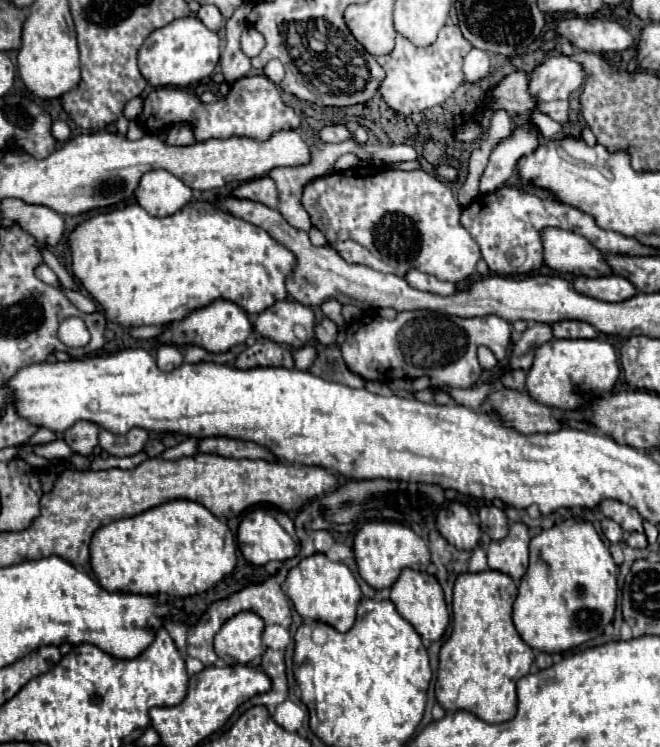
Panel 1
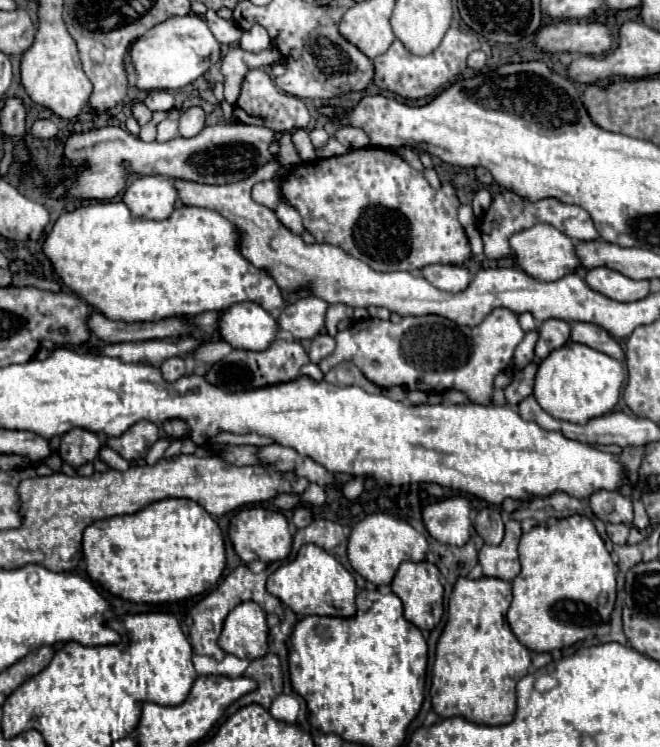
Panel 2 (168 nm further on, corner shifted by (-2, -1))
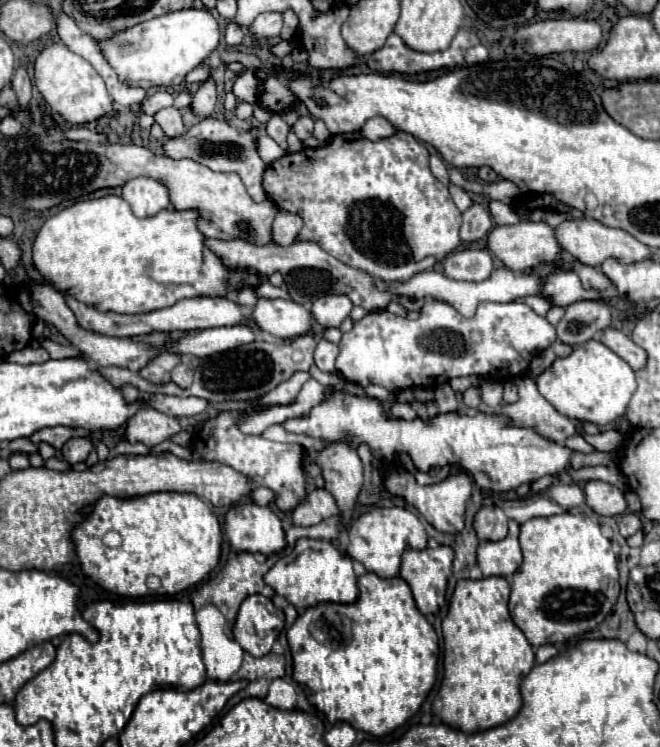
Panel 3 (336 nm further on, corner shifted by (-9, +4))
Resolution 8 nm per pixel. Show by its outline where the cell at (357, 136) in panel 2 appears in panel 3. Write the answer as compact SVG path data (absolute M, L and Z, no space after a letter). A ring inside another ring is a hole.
M381 116L377 118L371 118L365 122L365 126L359 130L361 136L365 136L367 140L381 140L381 138L387 138L387 136L393 136L395 134L395 128Z

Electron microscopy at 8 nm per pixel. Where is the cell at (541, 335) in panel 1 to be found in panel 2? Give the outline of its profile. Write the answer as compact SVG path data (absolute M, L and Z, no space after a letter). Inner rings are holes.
M548 319L540 325L540 339L536 343L536 357L546 359L554 349L570 341L570 323L562 319Z

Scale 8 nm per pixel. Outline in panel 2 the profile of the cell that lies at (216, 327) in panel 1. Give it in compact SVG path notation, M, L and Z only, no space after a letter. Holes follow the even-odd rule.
M236 303L220 317L222 339L236 349L268 349L278 333L278 321L258 303Z

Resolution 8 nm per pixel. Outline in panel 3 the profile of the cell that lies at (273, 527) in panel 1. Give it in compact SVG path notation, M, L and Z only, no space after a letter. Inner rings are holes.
M243 502L225 514L225 536L235 552L273 554L287 546L279 516L269 506Z

